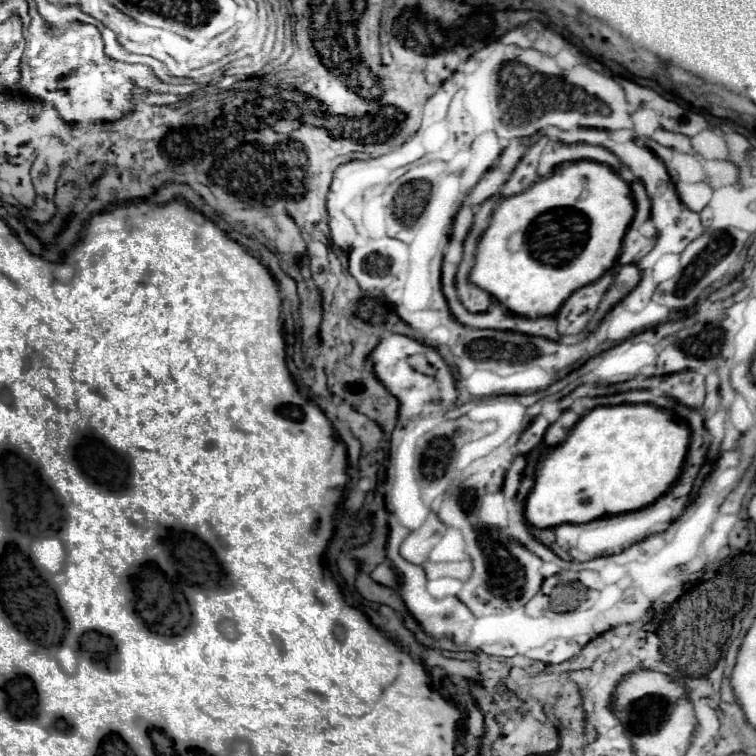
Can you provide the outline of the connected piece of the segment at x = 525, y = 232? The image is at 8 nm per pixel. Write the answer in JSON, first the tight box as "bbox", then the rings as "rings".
{"bbox":[470,161,636,319],"rings":[[[596,161],[564,163],[550,177],[538,179],[526,193],[506,197],[494,211],[490,229],[482,235],[470,283],[486,289],[512,313],[538,319],[556,315],[562,303],[580,287],[600,279],[618,259],[626,229],[634,219],[636,207],[630,185],[608,165]]]}

